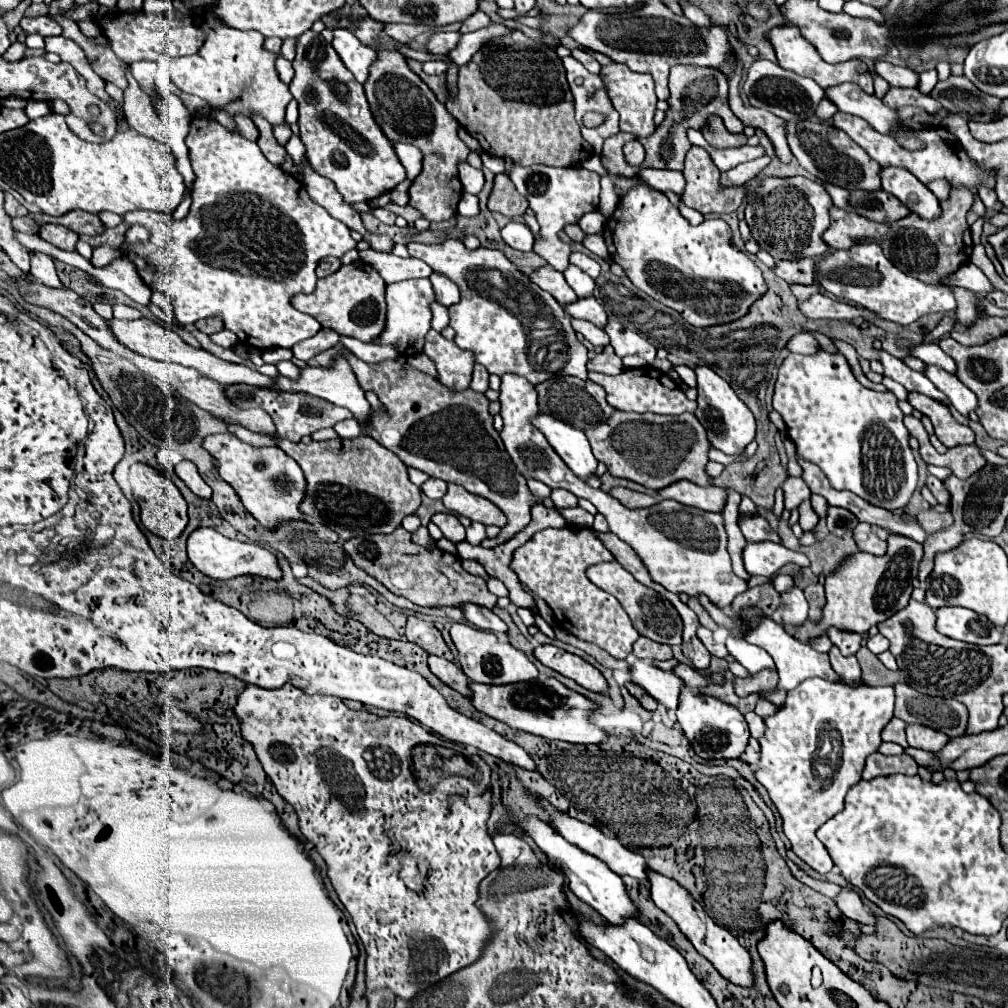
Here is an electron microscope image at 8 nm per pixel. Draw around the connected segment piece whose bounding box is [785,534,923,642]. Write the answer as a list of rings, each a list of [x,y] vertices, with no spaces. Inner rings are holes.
[[[889,536],[889,550],[885,556],[871,556],[865,552],[857,552],[855,556],[849,556],[835,572],[833,576],[825,578],[825,606],[823,616],[819,622],[807,620],[797,632],[793,628],[785,628],[791,636],[795,636],[801,642],[809,642],[809,636],[823,636],[829,628],[841,628],[857,634],[867,634],[871,626],[887,620],[905,604],[909,604],[911,590],[913,590],[913,578],[917,576],[919,562],[923,558],[923,546],[911,538],[905,536]]]

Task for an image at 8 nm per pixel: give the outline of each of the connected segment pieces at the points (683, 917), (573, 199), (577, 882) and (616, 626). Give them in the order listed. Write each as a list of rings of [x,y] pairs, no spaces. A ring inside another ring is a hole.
[[[649,870],[649,882],[651,882],[651,898],[655,902],[657,908],[661,908],[667,916],[671,916],[675,920],[675,924],[679,926],[679,930],[689,938],[689,942],[695,946],[695,950],[705,956],[715,970],[727,978],[731,984],[735,986],[743,986],[743,988],[753,988],[755,986],[755,974],[753,974],[753,960],[751,954],[737,942],[737,938],[733,938],[731,932],[727,932],[725,928],[717,926],[707,912],[703,910],[703,906],[699,902],[695,902],[689,892],[685,888],[681,888],[675,880],[661,876],[653,870]]]
[[[513,164],[509,170],[509,178],[515,184],[517,192],[529,200],[529,206],[535,210],[534,216],[524,214],[522,217],[535,235],[540,231],[541,238],[534,243],[533,250],[543,256],[547,262],[559,272],[563,272],[569,264],[571,249],[559,239],[559,232],[565,224],[575,224],[585,212],[597,210],[599,206],[599,174],[589,172],[585,168],[551,168],[551,166],[521,166]]]
[[[531,816],[527,820],[523,820],[519,824],[525,832],[529,832],[529,836],[537,842],[537,846],[549,856],[549,860],[563,870],[563,874],[569,878],[569,888],[589,906],[593,906],[601,916],[605,916],[611,924],[625,924],[625,920],[629,918],[639,918],[639,908],[633,904],[633,900],[629,898],[623,880],[613,874],[605,862],[597,860],[595,856],[589,856],[587,852],[583,852],[581,848],[569,844],[561,834],[557,834],[551,826],[543,824],[539,818]]]
[[[547,528],[535,532],[529,542],[515,550],[511,560],[511,570],[517,574],[521,584],[537,598],[543,598],[555,614],[561,628],[573,636],[593,642],[607,650],[613,658],[625,660],[631,654],[635,640],[639,638],[623,606],[607,592],[597,588],[585,576],[585,570],[593,564],[613,560],[611,552],[601,544],[601,540],[589,528]]]

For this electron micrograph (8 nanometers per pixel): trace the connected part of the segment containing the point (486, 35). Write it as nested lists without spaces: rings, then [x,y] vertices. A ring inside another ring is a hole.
[[[490,24],[475,32],[463,34],[457,48],[453,48],[449,54],[454,54],[454,61],[460,61],[460,66],[463,66],[471,60],[485,42],[489,42],[491,38],[497,38],[497,36],[511,35],[512,31],[501,24]]]

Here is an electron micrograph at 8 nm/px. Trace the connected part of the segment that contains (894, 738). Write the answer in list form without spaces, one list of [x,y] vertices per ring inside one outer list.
[[[893,718],[887,726],[885,726],[885,730],[881,732],[881,738],[885,740],[885,742],[895,742],[895,744],[899,744],[899,746],[907,746],[907,740],[905,740],[905,722],[903,720],[899,720],[899,718]]]

